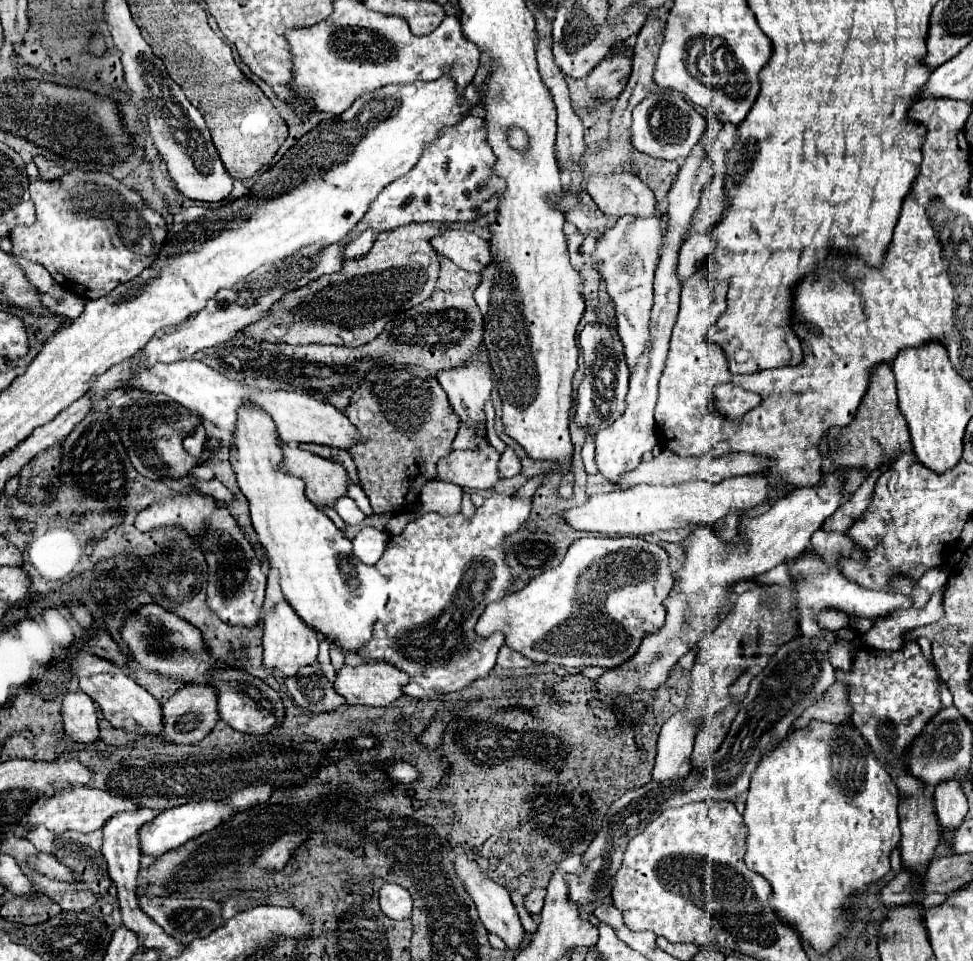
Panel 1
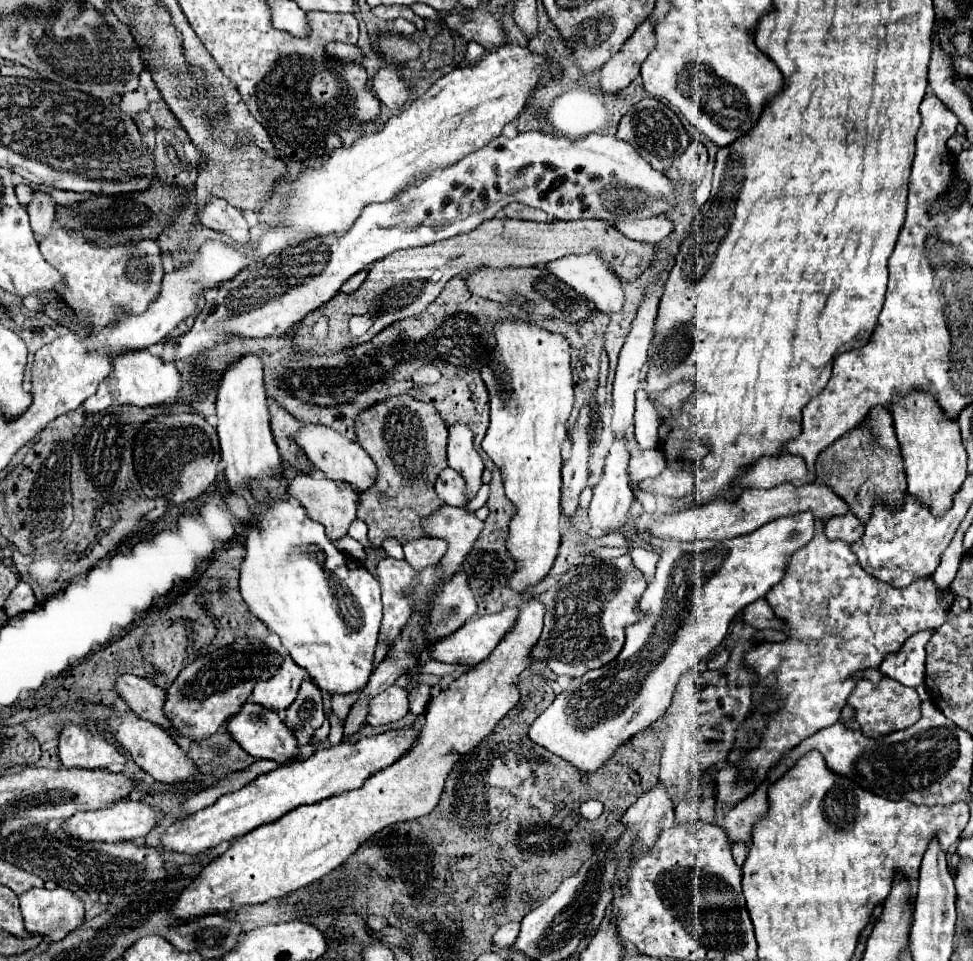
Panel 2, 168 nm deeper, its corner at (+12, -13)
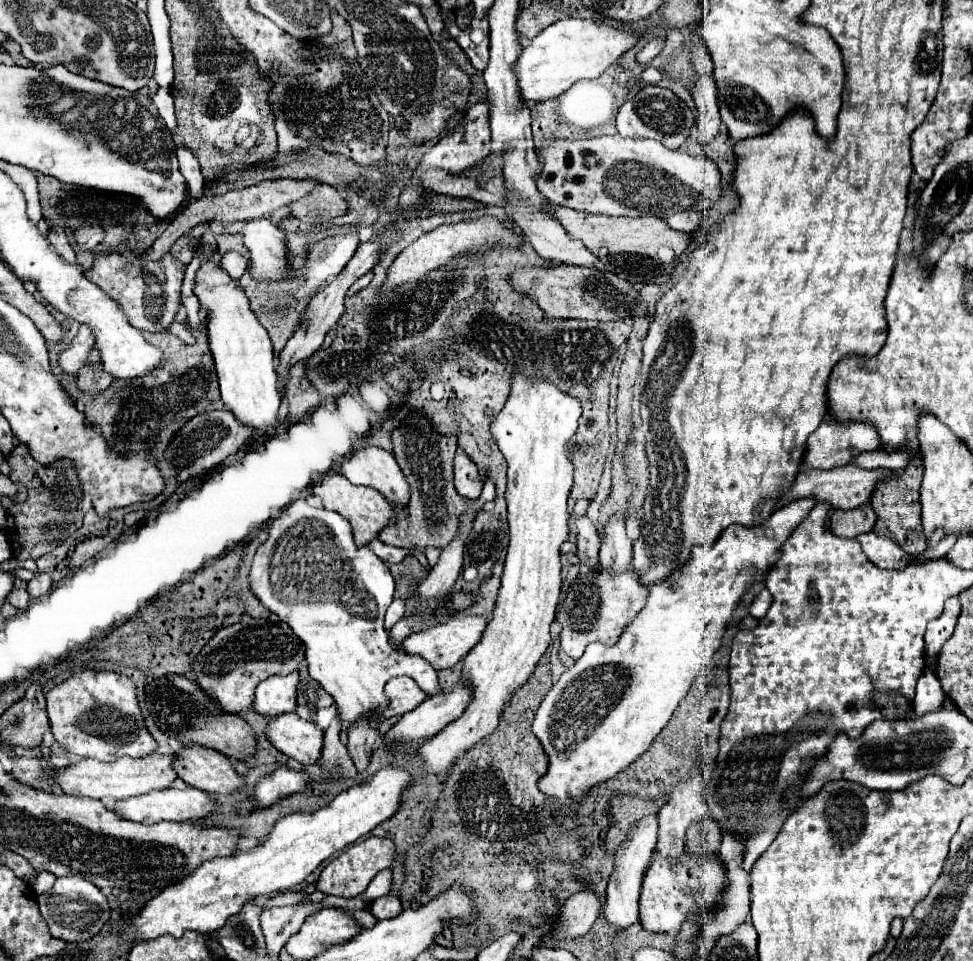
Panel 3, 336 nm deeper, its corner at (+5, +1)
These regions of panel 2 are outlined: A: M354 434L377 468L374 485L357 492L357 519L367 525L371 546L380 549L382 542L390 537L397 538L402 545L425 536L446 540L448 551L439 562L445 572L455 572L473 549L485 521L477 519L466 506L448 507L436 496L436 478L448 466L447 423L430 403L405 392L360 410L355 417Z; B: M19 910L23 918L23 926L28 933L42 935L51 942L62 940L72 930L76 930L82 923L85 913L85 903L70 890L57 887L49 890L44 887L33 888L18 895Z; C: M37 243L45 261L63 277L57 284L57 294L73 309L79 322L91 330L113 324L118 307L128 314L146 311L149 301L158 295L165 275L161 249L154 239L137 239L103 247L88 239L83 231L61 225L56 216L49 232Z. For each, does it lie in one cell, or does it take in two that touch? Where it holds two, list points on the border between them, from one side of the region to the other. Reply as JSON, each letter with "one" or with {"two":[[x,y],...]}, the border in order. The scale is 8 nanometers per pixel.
{"A":{"two":[[444,505],[441,505],[420,519],[420,527],[426,535]]},"B":"one","C":"one"}

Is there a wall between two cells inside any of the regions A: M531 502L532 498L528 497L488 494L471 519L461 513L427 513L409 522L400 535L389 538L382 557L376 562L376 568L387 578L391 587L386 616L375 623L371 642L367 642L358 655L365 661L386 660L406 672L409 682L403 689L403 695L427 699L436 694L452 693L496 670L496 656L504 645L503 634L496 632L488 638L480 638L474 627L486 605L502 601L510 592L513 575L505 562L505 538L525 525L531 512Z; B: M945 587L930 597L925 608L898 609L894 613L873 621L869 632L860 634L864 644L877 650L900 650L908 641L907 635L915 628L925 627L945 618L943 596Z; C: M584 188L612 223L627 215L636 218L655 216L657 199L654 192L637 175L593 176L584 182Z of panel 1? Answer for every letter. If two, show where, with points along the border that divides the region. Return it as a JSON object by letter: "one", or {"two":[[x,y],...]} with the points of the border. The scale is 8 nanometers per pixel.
{"A":"one","B":"one","C":"one"}

